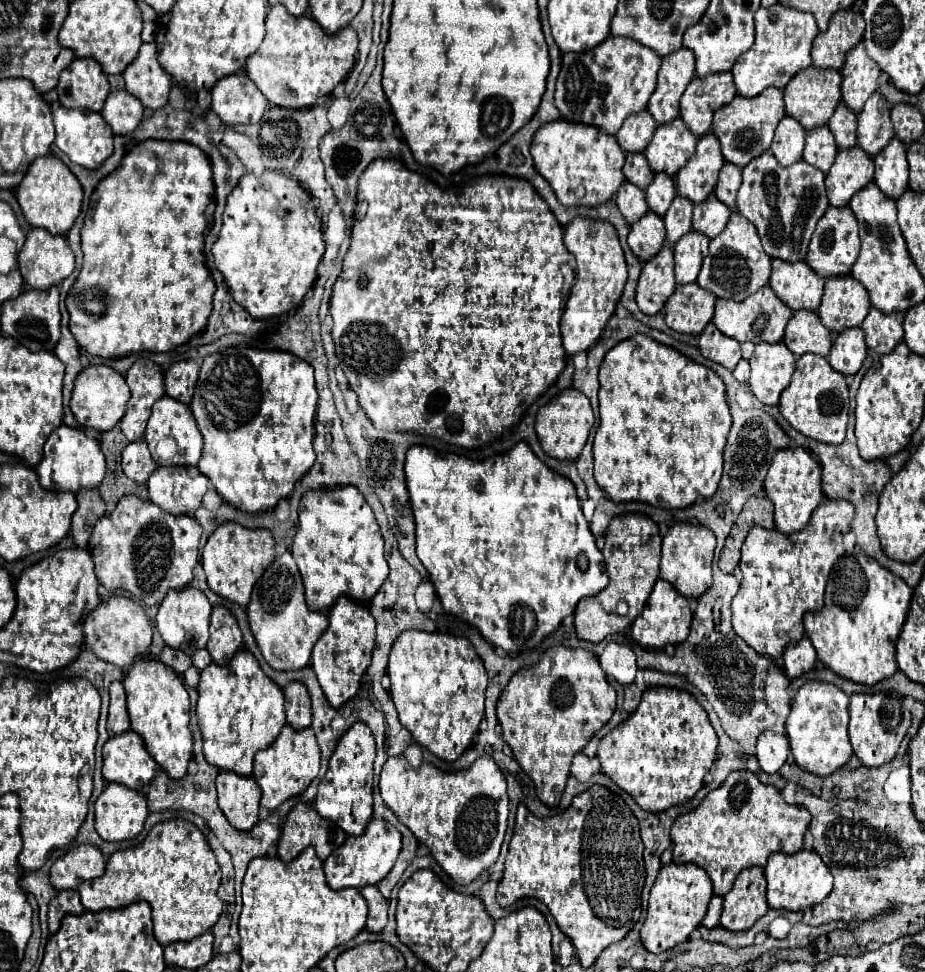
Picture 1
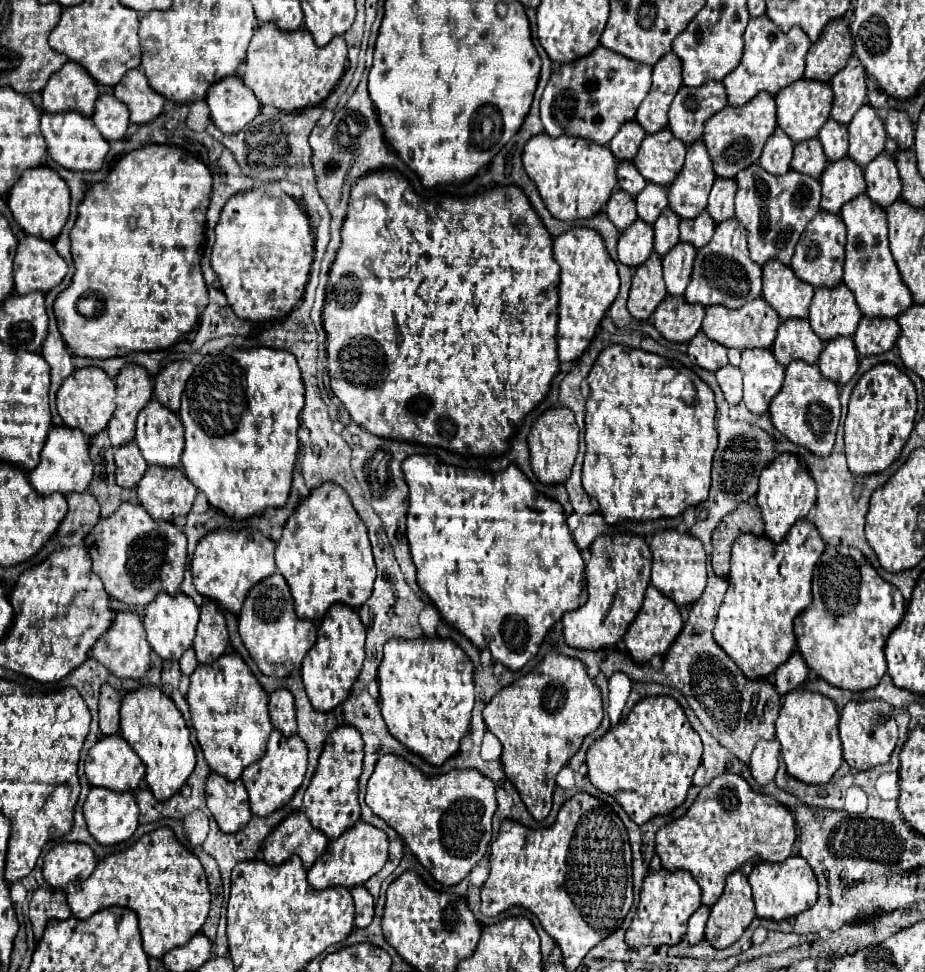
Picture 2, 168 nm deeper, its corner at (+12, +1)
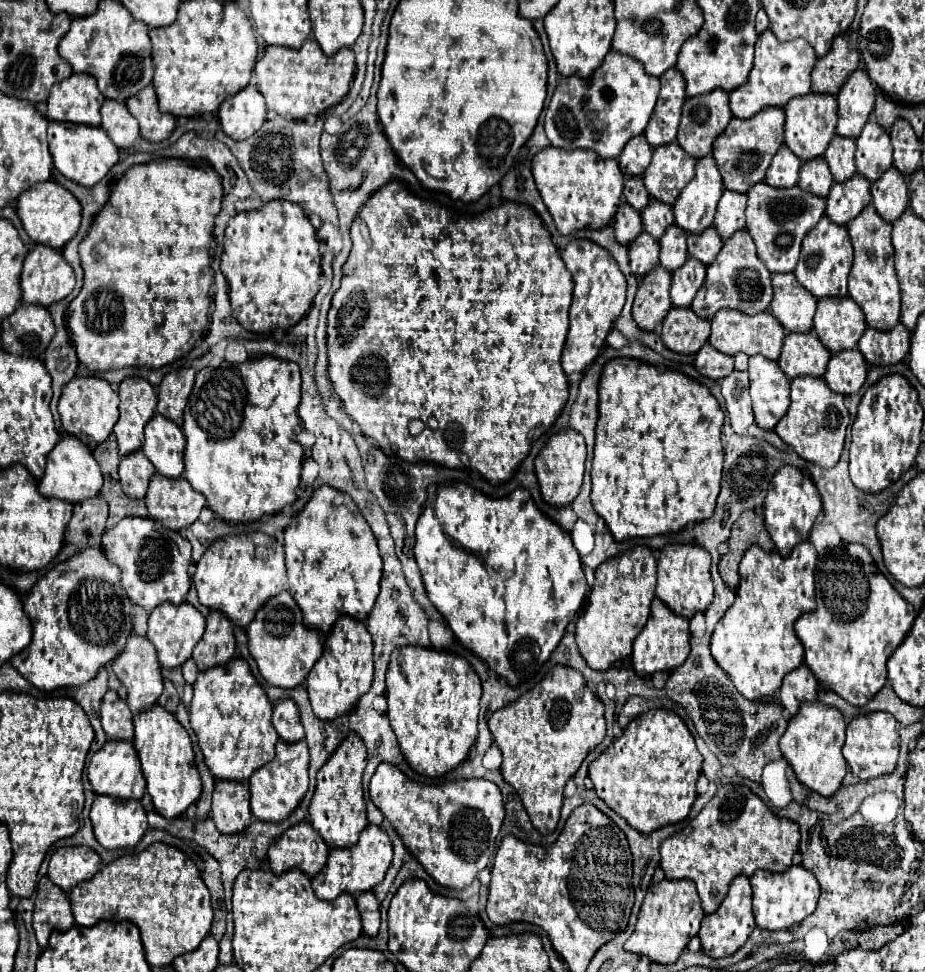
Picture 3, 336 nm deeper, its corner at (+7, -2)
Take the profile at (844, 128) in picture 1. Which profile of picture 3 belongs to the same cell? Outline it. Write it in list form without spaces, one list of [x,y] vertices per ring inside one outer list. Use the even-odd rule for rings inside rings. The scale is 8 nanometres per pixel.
[[[835,135],[833,143],[829,143],[823,157],[829,163],[829,169],[837,183],[849,179],[857,171],[855,169],[855,139],[845,139],[841,135]]]

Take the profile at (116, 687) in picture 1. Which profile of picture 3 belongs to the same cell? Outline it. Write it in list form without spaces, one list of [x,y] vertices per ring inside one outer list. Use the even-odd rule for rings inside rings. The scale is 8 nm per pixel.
[[[107,691],[101,701],[101,723],[109,739],[133,739],[133,713],[115,691]]]

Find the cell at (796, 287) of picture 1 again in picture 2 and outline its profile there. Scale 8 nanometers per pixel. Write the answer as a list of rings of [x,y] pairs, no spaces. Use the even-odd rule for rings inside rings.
[[[772,260],[772,264],[766,264],[762,270],[762,298],[778,312],[778,316],[782,320],[806,318],[814,288],[808,282],[796,278],[790,266],[776,264],[776,260]]]

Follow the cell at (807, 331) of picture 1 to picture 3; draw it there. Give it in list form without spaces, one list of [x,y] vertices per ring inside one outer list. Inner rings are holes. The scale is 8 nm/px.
[[[811,329],[805,333],[787,333],[777,363],[787,379],[795,379],[799,375],[823,377],[829,357],[831,351],[819,341],[817,333]]]

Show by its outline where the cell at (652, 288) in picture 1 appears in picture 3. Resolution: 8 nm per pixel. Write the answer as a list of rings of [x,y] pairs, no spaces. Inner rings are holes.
[[[657,265],[649,275],[641,279],[641,285],[633,303],[633,319],[645,331],[655,331],[671,309],[669,299],[671,273]]]

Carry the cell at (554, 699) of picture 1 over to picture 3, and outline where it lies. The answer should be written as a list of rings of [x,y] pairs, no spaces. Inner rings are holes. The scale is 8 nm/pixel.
[[[555,665],[531,691],[491,715],[489,729],[503,753],[503,779],[519,793],[541,835],[549,835],[557,827],[567,779],[575,775],[587,753],[603,741],[603,713],[605,705],[587,687],[583,675],[573,667]]]

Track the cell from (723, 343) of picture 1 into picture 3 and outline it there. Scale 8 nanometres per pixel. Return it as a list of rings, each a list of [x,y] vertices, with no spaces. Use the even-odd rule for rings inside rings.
[[[705,343],[695,357],[695,367],[709,379],[723,379],[733,371],[733,357],[717,351],[711,343]]]

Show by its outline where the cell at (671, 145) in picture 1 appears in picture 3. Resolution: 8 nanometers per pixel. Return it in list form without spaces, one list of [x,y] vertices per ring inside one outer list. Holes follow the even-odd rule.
[[[675,141],[655,147],[651,163],[643,173],[643,181],[651,197],[671,205],[681,189],[693,179],[695,163],[697,159],[685,153]]]

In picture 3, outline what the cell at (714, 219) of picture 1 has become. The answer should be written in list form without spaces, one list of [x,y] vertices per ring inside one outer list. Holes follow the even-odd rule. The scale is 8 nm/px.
[[[709,227],[709,231],[703,231],[701,235],[689,235],[687,233],[689,255],[699,259],[705,265],[709,265],[717,257],[721,247],[723,247],[723,241],[721,241],[715,227]]]

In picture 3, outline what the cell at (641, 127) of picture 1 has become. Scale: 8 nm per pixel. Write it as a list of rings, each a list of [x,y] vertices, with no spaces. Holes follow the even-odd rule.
[[[643,135],[629,139],[629,143],[625,145],[625,151],[621,151],[621,155],[619,155],[621,171],[629,177],[641,175],[651,161],[651,153],[653,153],[653,147],[647,143],[647,139]]]

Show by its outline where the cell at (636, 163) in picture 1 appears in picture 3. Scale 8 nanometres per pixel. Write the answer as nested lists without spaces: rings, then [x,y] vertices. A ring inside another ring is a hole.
[[[629,177],[629,179],[625,181],[623,195],[625,195],[625,201],[627,201],[631,207],[635,207],[637,211],[641,211],[643,207],[647,207],[647,203],[649,203],[649,199],[651,199],[651,195],[649,195],[649,191],[645,189],[641,177]]]

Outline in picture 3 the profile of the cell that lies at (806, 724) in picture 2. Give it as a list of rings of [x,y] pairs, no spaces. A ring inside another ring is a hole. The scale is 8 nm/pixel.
[[[813,701],[813,703],[801,703],[797,715],[789,719],[779,745],[783,757],[793,767],[797,779],[805,787],[817,791],[819,795],[829,797],[841,787],[841,781],[847,775],[847,763],[841,753],[843,741],[845,741],[845,719],[841,711],[823,705],[819,701]]]

